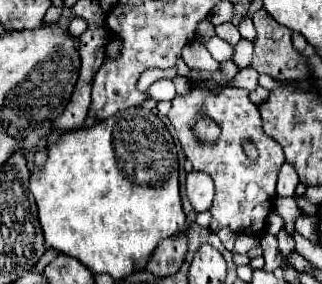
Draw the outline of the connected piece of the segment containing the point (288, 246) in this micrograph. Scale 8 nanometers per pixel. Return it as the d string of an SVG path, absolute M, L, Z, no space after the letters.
M279 230L277 240L279 240L279 248L281 248L281 254L283 254L283 256L287 256L289 252L295 250L295 242L293 242L291 234L287 234L287 230Z

